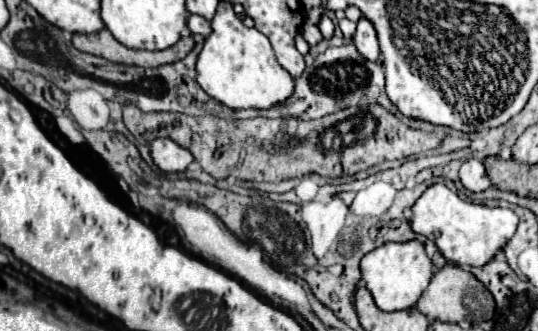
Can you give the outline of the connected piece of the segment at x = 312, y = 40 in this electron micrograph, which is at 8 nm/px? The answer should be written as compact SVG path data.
M304 24L302 30L300 30L302 38L310 44L310 46L316 46L318 42L322 42L322 34L318 30L318 26L312 26L312 24Z

